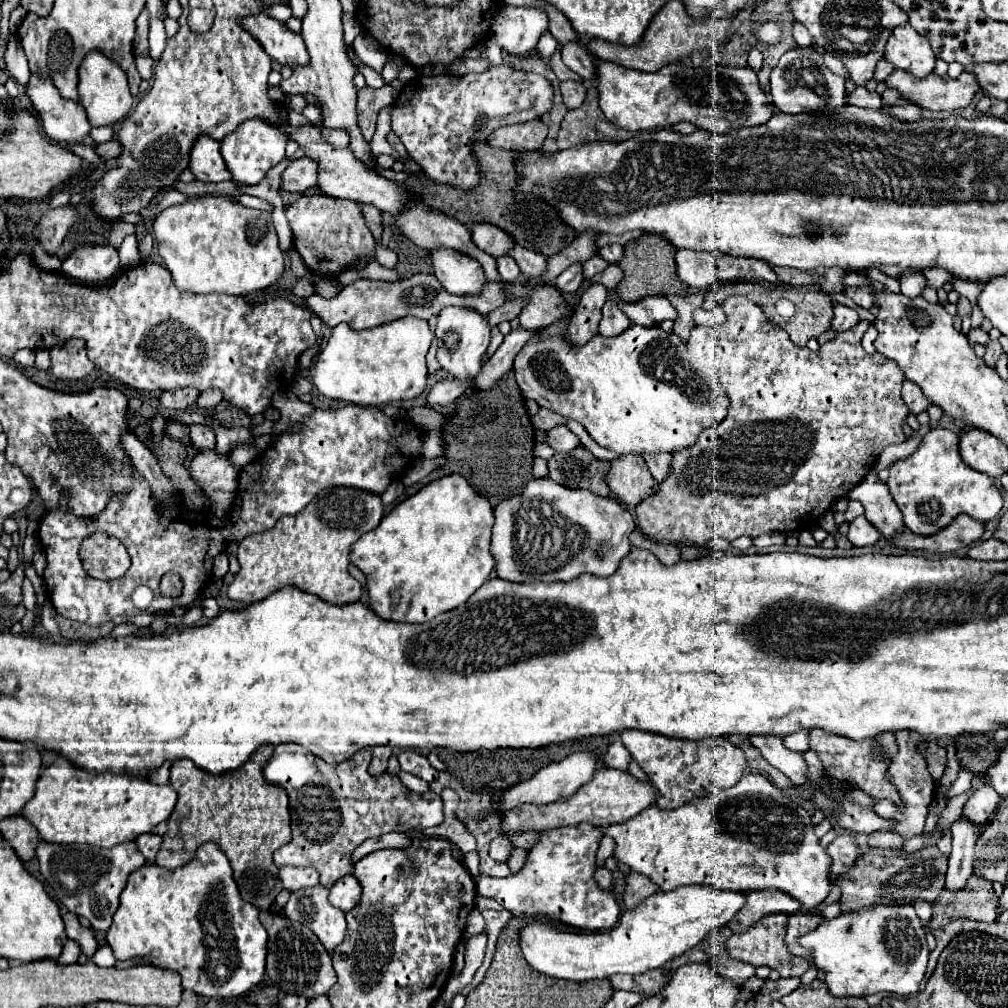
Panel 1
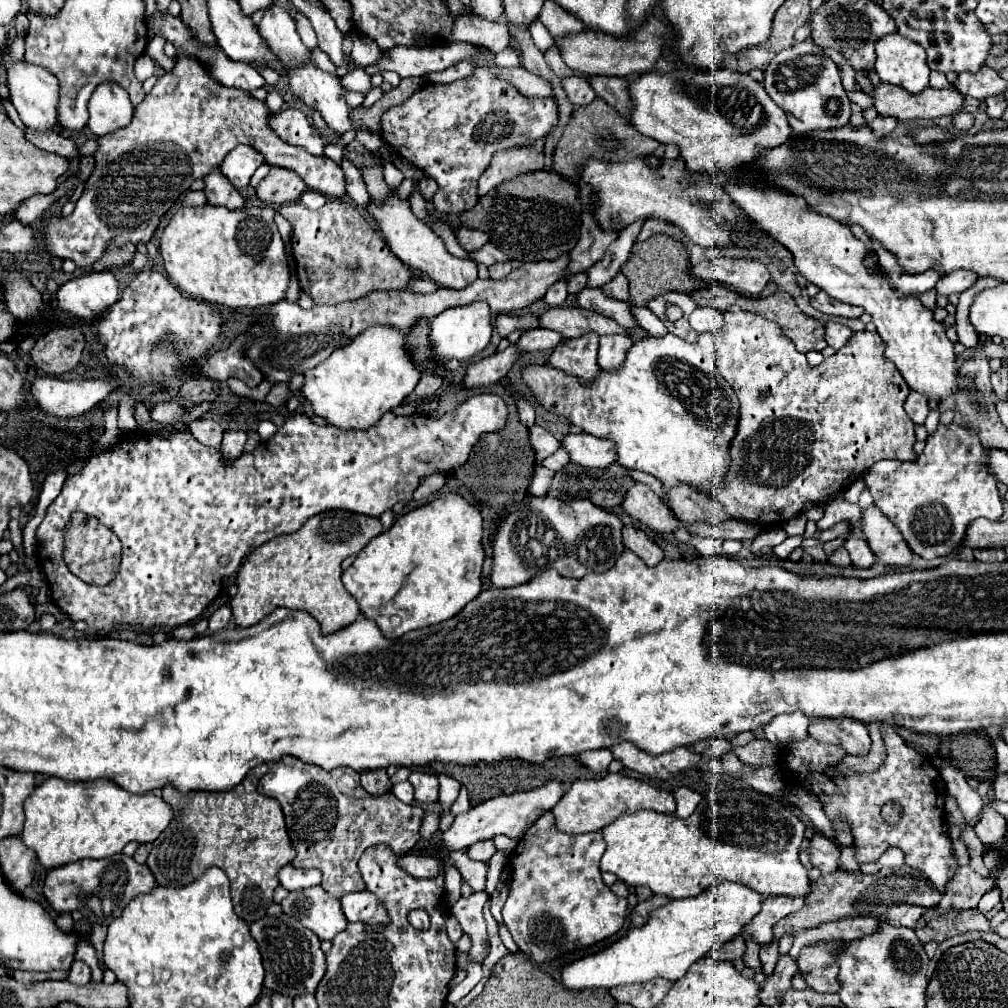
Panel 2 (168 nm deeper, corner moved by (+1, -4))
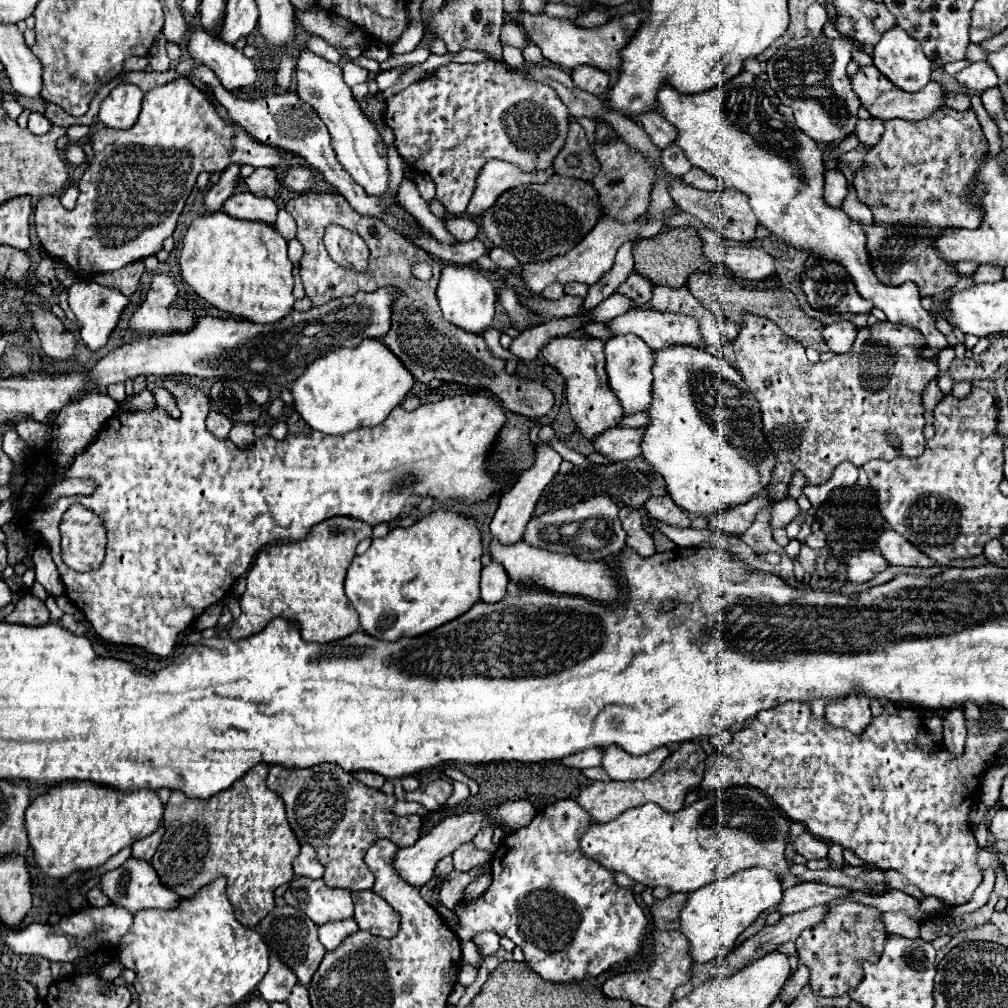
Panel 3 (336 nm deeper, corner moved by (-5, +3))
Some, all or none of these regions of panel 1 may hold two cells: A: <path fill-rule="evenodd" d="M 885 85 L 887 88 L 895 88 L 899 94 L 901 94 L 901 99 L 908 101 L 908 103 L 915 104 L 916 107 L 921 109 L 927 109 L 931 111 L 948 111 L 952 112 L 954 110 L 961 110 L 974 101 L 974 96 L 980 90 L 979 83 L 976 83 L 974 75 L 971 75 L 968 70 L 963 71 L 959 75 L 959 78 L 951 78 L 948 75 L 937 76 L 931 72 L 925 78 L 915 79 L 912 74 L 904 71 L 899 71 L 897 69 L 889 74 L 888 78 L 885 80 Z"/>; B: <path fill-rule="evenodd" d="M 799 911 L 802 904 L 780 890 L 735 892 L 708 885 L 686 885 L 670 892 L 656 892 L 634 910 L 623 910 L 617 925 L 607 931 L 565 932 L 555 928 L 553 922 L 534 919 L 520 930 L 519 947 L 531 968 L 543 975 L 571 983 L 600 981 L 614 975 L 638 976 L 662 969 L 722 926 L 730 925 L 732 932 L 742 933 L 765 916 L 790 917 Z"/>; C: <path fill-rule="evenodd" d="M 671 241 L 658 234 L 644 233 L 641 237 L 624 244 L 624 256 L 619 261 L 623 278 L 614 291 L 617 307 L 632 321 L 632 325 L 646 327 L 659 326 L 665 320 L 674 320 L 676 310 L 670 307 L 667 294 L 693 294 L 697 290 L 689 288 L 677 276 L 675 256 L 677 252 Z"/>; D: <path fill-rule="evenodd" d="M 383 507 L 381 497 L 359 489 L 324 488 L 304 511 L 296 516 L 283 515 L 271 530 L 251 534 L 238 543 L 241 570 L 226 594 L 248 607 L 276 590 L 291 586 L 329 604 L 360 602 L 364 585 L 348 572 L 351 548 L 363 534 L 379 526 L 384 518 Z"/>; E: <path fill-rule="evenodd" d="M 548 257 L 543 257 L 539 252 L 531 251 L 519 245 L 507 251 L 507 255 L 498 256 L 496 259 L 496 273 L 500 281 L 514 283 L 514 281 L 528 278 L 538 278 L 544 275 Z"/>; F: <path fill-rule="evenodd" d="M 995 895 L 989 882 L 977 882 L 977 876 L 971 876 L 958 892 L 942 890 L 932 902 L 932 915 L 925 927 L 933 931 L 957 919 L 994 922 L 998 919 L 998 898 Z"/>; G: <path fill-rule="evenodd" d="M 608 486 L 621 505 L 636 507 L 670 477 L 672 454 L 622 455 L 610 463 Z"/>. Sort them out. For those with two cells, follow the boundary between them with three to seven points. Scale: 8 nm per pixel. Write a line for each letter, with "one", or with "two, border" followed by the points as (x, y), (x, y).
A: one
B: two, border (746, 892), (745, 903), (729, 921), (730, 924)
C: two, border (666, 296), (646, 296), (641, 297), (637, 301), (625, 301), (617, 297), (615, 298)
D: one
E: two, border (507, 255), (516, 263), (521, 279)
F: one
G: two, border (642, 456), (650, 474), (658, 483)

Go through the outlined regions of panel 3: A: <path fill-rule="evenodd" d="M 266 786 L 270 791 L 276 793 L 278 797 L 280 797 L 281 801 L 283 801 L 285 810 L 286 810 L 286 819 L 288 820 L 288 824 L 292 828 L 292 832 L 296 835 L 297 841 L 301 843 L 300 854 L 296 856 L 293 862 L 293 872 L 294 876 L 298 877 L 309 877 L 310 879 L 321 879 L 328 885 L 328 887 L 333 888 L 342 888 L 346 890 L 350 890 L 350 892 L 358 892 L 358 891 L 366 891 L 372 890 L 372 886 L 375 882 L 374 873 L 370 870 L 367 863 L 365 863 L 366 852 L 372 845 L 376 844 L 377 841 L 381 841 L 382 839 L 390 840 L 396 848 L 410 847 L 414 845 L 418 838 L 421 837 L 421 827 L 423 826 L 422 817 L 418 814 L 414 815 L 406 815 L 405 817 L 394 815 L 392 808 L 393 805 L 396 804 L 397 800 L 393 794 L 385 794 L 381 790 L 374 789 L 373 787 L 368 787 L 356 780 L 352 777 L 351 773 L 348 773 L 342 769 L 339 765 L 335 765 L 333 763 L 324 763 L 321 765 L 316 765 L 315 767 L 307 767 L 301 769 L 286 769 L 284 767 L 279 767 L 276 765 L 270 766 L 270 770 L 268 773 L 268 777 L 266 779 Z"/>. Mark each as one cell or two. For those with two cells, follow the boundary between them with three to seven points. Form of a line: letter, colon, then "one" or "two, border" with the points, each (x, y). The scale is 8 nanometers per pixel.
A: two, border (301, 844), (307, 843), (315, 851), (317, 860), (324, 870), (323, 877)

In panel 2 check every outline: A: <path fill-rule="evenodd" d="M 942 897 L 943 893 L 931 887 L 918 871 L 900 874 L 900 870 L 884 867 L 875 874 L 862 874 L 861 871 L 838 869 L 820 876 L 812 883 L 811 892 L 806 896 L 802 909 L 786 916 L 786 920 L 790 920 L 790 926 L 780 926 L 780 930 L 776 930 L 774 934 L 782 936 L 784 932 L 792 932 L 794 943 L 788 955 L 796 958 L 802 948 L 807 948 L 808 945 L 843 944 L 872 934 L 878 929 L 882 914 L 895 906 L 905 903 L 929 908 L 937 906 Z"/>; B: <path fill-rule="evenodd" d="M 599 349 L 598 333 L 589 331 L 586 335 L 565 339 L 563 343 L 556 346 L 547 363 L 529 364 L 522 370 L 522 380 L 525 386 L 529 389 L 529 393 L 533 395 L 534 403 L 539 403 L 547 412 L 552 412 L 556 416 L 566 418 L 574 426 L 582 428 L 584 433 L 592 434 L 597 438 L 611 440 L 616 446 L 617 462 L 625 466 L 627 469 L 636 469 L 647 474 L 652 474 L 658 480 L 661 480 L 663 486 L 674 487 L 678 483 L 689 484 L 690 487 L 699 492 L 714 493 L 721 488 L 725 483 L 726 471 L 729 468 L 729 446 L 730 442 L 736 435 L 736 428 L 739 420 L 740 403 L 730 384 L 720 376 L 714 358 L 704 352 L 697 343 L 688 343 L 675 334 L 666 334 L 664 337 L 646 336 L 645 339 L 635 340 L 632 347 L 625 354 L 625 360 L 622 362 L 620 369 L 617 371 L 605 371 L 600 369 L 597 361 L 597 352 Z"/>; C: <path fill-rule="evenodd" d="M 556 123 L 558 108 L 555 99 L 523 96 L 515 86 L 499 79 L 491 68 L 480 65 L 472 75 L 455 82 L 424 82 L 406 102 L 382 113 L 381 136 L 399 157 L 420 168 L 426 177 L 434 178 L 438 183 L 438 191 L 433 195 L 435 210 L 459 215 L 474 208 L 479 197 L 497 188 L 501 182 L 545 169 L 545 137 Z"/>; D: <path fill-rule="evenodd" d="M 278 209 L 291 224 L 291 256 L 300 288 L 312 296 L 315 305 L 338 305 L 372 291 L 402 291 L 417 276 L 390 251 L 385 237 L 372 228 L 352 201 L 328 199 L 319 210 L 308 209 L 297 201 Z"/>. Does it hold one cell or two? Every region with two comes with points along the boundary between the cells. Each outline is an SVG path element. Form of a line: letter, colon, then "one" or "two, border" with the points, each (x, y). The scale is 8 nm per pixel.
A: two, border (879, 920), (873, 916), (845, 917), (801, 929), (793, 935)
B: two, border (547, 363), (575, 375), (583, 382), (588, 382), (601, 369)
C: two, border (544, 137), (541, 136), (532, 144), (498, 149), (478, 177), (478, 197)
D: one

